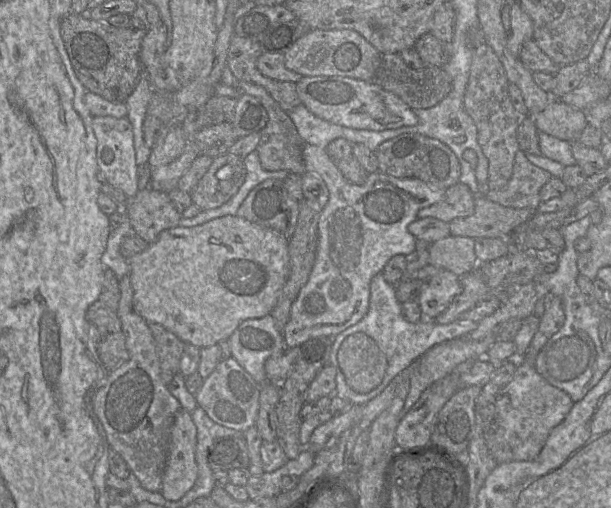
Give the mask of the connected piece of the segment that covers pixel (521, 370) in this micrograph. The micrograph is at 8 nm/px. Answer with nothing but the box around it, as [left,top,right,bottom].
[481,296,574,464]

